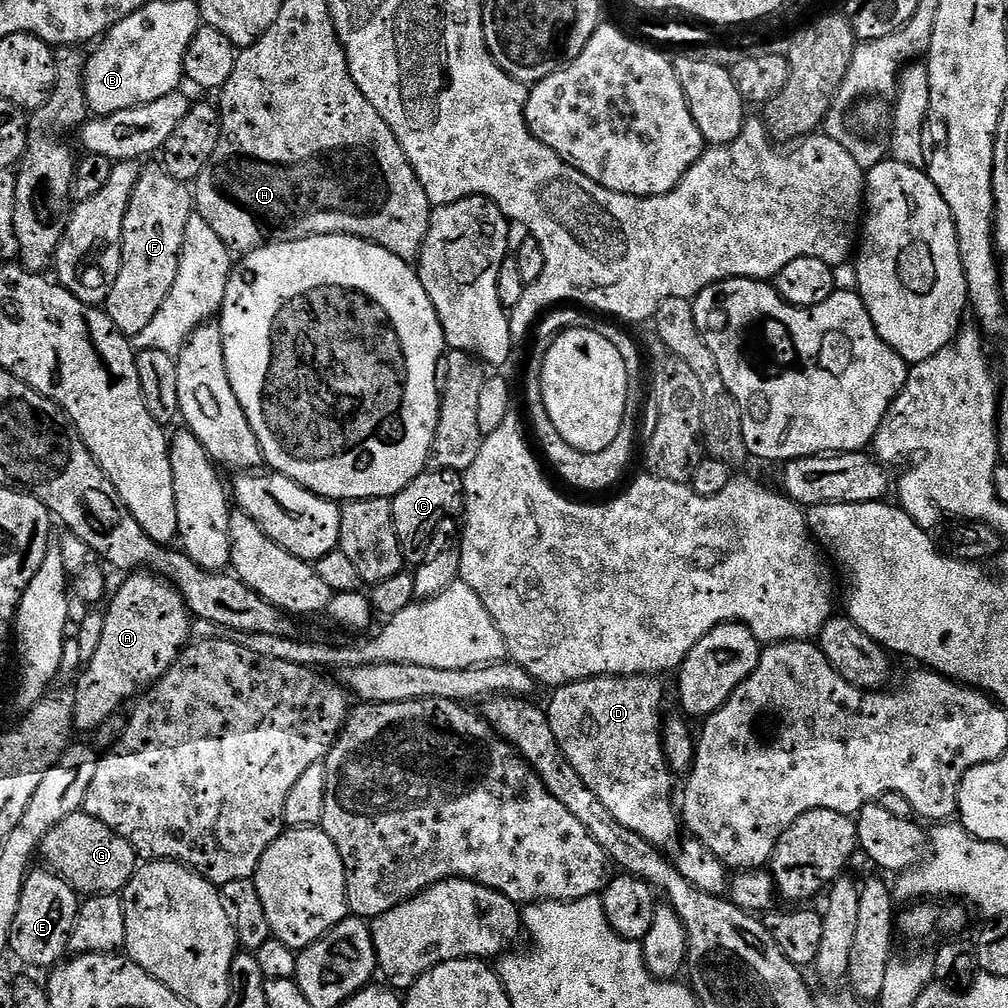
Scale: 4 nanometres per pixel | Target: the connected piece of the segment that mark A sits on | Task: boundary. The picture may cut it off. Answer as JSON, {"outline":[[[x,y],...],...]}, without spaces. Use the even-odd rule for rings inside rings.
{"outline":[[[132,574],[111,597],[112,605],[103,613],[102,642],[87,661],[80,681],[74,687],[76,704],[72,707],[75,727],[91,733],[120,708],[139,688],[151,689],[170,670],[189,643],[188,605],[167,579],[156,574]]]}

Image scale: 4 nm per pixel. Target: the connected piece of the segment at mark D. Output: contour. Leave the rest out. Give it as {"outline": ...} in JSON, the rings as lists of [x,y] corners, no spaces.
{"outline":[[[596,676],[593,680],[577,680],[574,684],[565,684],[555,689],[551,693],[552,701],[546,704],[546,711],[550,726],[554,730],[554,738],[558,738],[558,746],[562,746],[562,754],[566,754],[570,766],[574,766],[574,770],[578,770],[582,782],[586,782],[586,786],[590,786],[590,790],[594,790],[594,794],[604,803],[606,810],[610,810],[610,814],[619,824],[626,826],[626,830],[634,830],[634,834],[638,834],[646,842],[655,844],[657,848],[664,850],[667,849],[667,844],[679,832],[682,832],[682,824],[678,819],[677,809],[676,812],[672,809],[672,800],[668,797],[672,792],[674,776],[668,766],[666,744],[662,739],[660,711],[664,708],[664,684],[660,680],[663,679],[656,676]]]}

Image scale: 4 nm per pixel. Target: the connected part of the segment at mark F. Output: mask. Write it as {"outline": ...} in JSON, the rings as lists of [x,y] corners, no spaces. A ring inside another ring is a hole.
{"outline":[[[159,163],[141,171],[122,226],[118,278],[106,301],[108,317],[123,336],[142,334],[162,302],[166,302],[166,294],[170,294],[174,278],[178,278],[186,222],[190,222],[192,215],[194,192],[185,181],[174,179]]]}

